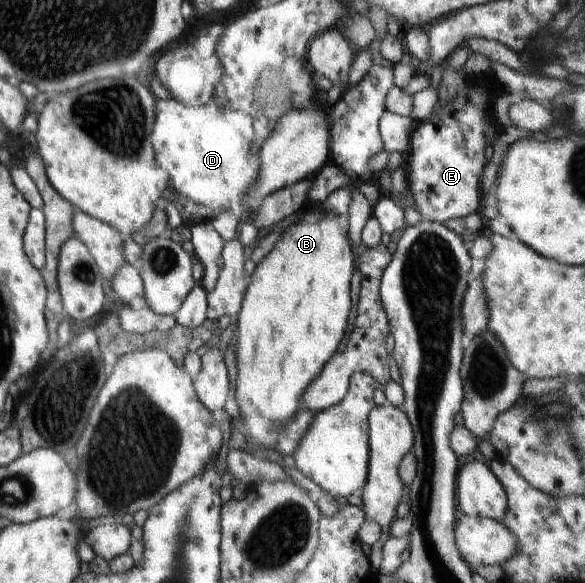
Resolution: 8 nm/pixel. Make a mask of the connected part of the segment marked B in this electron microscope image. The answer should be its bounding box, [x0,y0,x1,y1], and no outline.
[235,209,355,457]

